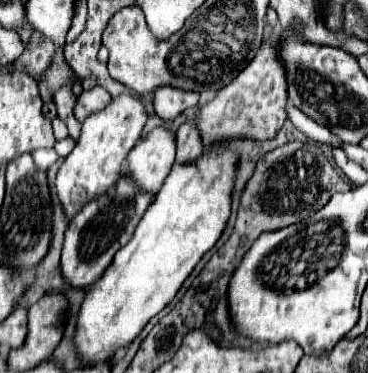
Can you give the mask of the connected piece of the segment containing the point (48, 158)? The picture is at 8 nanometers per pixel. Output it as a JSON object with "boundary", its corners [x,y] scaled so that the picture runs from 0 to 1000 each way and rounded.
{"boundary":[[[98,402],[98,408],[87,408],[87,418],[92,418],[92,434],[103,440],[103,450],[114,450],[114,456],[130,456],[158,429],[158,413],[147,402]]]}

